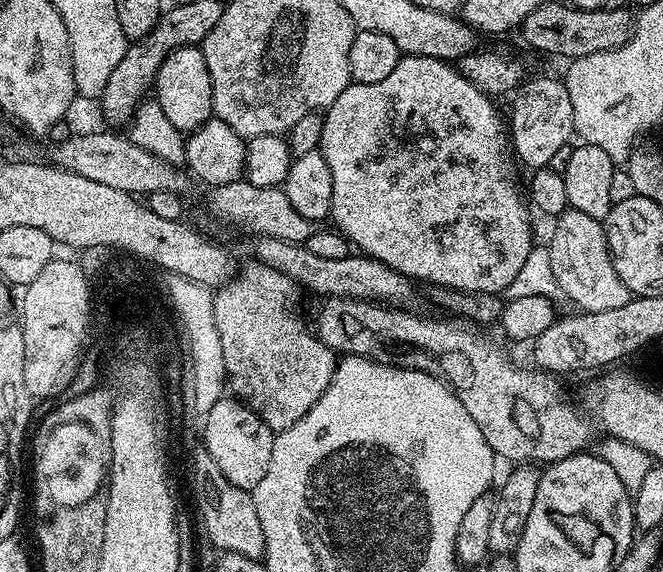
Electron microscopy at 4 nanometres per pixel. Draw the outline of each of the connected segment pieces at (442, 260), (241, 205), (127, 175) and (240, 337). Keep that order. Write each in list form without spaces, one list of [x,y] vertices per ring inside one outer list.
[[[401,55],[398,66],[394,66],[394,71],[387,78],[382,78],[382,82],[348,84],[346,90],[342,90],[342,94],[338,94],[338,98],[334,98],[332,105],[323,113],[324,125],[318,149],[326,158],[326,166],[330,166],[330,182],[334,182],[330,220],[335,231],[341,232],[357,253],[390,266],[414,282],[425,280],[425,285],[448,287],[460,292],[507,293],[518,270],[526,266],[526,258],[534,246],[534,240],[532,224],[528,221],[530,208],[525,193],[512,177],[513,161],[510,159],[510,136],[506,131],[506,120],[500,117],[496,104],[493,97],[487,96],[478,90],[478,86],[474,86],[474,82],[466,79],[455,63],[425,56]]]
[[[245,178],[226,182],[222,186],[211,189],[212,208],[224,220],[229,220],[236,228],[244,232],[252,232],[253,237],[269,236],[282,238],[282,242],[294,242],[307,245],[310,234],[314,230],[313,221],[302,218],[290,200],[286,198],[283,187],[267,188],[254,186]]]
[[[103,130],[85,136],[72,135],[68,141],[51,149],[53,151],[51,159],[59,167],[74,174],[82,174],[82,178],[90,178],[90,182],[102,182],[102,186],[114,186],[114,190],[133,194],[147,194],[158,190],[187,193],[189,177],[179,167],[167,164],[162,158],[135,145],[127,135],[119,136],[116,132],[119,131]]]
[[[249,259],[249,264],[239,265],[238,271],[233,275],[232,279],[226,284],[219,285],[215,289],[212,298],[212,313],[214,314],[214,326],[218,330],[218,338],[222,338],[222,362],[224,363],[223,375],[226,377],[226,384],[232,387],[231,395],[235,399],[241,400],[247,408],[254,410],[258,414],[258,418],[262,418],[262,422],[266,422],[266,426],[272,428],[273,433],[279,434],[285,432],[290,426],[294,426],[294,422],[302,419],[306,413],[314,406],[314,402],[318,402],[318,398],[322,398],[322,394],[326,390],[326,386],[330,386],[333,374],[336,373],[336,365],[338,363],[337,353],[332,351],[330,346],[326,346],[316,336],[315,331],[311,327],[308,328],[295,316],[296,303],[300,300],[302,289],[300,285],[291,280],[286,274],[282,274],[278,270],[271,268],[269,264],[261,264],[259,260]]]

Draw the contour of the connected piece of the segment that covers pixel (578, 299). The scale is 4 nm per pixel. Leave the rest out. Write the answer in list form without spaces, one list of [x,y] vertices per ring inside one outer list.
[[[568,207],[561,216],[555,217],[553,224],[556,225],[552,228],[552,241],[547,241],[546,247],[550,254],[550,270],[554,270],[561,293],[565,297],[568,295],[582,312],[601,312],[626,306],[630,294],[626,282],[622,282],[618,270],[614,270],[603,223],[590,218],[590,214],[582,214],[582,210]]]

